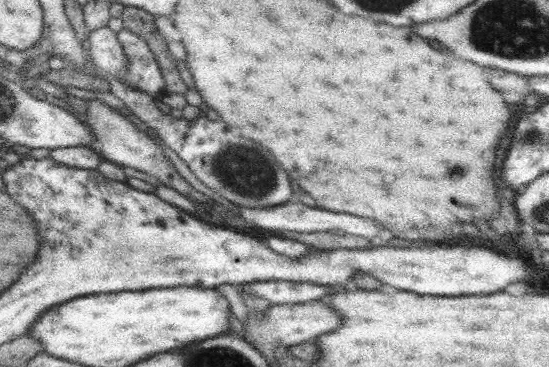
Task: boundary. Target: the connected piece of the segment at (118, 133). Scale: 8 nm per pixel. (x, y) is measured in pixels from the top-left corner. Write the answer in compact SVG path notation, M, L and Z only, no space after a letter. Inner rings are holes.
M96 100L86 101L88 113L86 121L95 134L98 141L102 144L100 153L105 160L118 164L121 167L131 167L142 171L151 177L155 177L167 187L171 187L182 194L193 203L212 204L212 200L194 189L183 179L183 174L177 169L177 166L167 157L164 149L147 133L144 133L132 123L125 115L119 113L117 108L110 107L109 104L101 103Z

